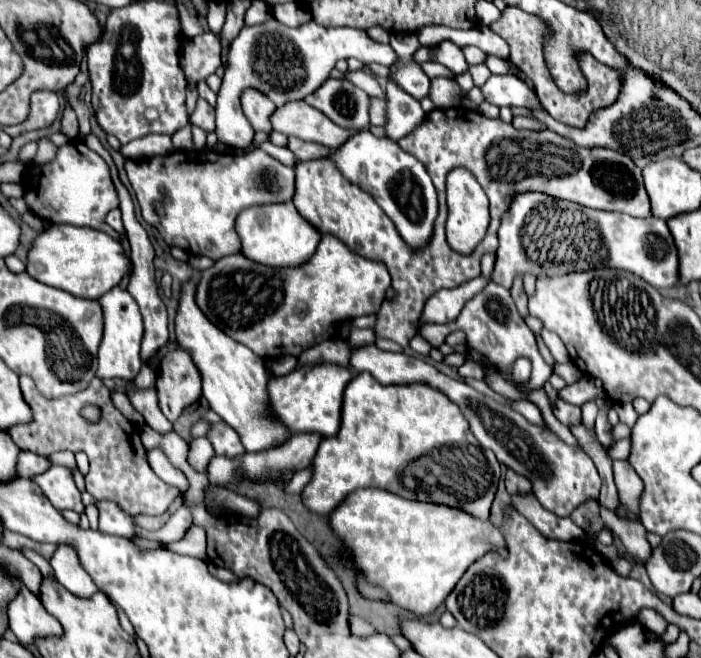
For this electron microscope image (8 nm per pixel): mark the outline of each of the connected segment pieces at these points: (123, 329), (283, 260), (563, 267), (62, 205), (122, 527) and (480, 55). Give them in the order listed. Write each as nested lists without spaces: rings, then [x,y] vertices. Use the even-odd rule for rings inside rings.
[[[114,286],[108,294],[98,298],[104,310],[104,336],[98,348],[98,378],[136,378],[142,358],[140,358],[140,342],[142,342],[142,318],[136,306],[136,300],[128,294],[128,290]]]
[[[294,204],[252,206],[236,218],[236,232],[240,236],[242,254],[248,260],[276,268],[302,266],[314,254],[320,242],[320,232],[298,214]]]
[[[516,194],[498,230],[498,252],[492,282],[510,288],[516,276],[564,276],[592,268],[628,270],[654,288],[678,284],[678,254],[672,234],[660,218],[634,218],[624,212],[602,212],[556,200],[546,194]],[[598,236],[606,248],[598,248]]]
[[[80,140],[70,142],[70,148],[64,154],[56,154],[54,160],[40,166],[28,166],[28,174],[24,176],[28,182],[24,186],[24,202],[26,206],[42,220],[50,224],[72,224],[72,226],[90,226],[94,230],[106,232],[114,240],[122,242],[124,236],[112,230],[106,224],[106,214],[118,208],[118,194],[112,184],[110,168],[96,152],[88,150]]]
[[[84,490],[82,492],[82,500],[84,504],[96,504],[100,510],[100,524],[98,524],[98,532],[102,534],[116,534],[116,536],[124,536],[124,538],[132,538],[134,536],[134,518],[130,514],[126,514],[116,502],[96,502],[90,494]]]
[[[466,46],[466,48],[462,48],[462,52],[464,52],[468,64],[480,64],[480,62],[484,64],[484,52],[482,50],[478,50],[474,46]]]

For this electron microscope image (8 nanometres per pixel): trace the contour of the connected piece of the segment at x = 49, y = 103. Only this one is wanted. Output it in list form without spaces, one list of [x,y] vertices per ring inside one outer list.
[[[38,90],[31,95],[30,114],[20,126],[2,126],[10,136],[18,136],[28,130],[50,126],[58,114],[58,96],[50,90]]]

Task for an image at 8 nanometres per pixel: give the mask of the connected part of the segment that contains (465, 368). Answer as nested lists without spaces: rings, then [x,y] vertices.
[[[466,360],[458,368],[458,374],[460,376],[470,376],[470,378],[476,378],[476,380],[482,380],[484,378],[484,368],[478,362],[474,362],[474,360]]]

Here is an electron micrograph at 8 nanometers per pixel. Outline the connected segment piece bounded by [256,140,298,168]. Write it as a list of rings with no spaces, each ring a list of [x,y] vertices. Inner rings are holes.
[[[266,140],[266,142],[262,142],[262,144],[258,144],[256,148],[262,148],[264,152],[268,152],[272,158],[276,158],[276,160],[280,160],[282,164],[286,164],[286,166],[296,166],[296,162],[298,162],[298,158],[294,156],[294,152],[288,148],[288,146],[274,146],[270,140]]]

